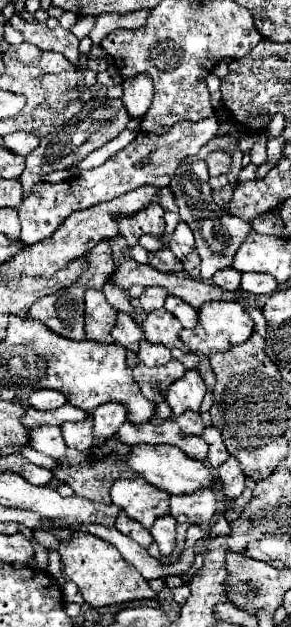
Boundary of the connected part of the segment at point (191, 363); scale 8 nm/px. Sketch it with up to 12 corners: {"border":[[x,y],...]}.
{"border":[[171,350],[185,368],[197,368],[199,358],[191,352]]}

